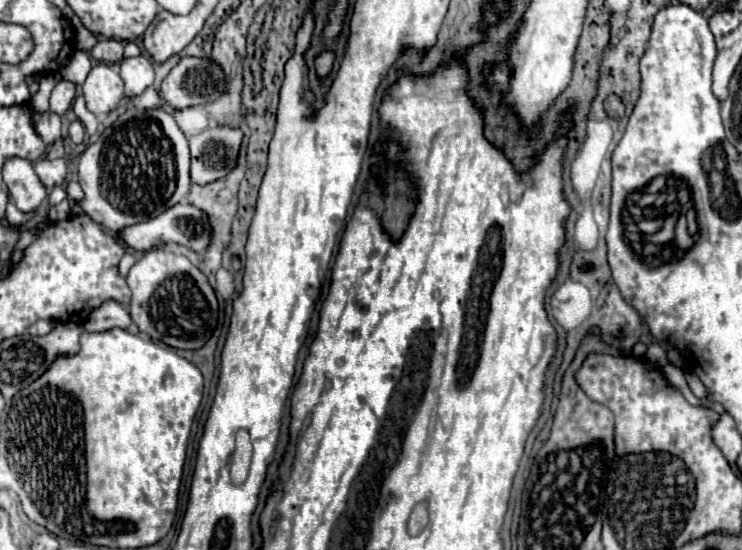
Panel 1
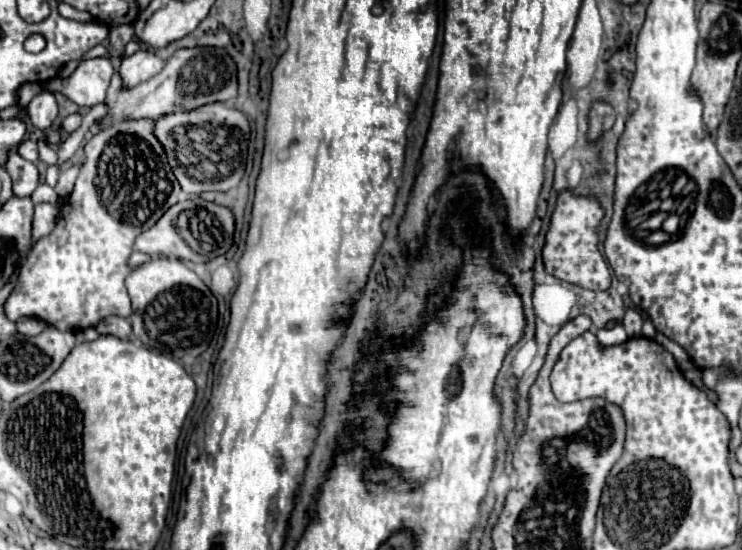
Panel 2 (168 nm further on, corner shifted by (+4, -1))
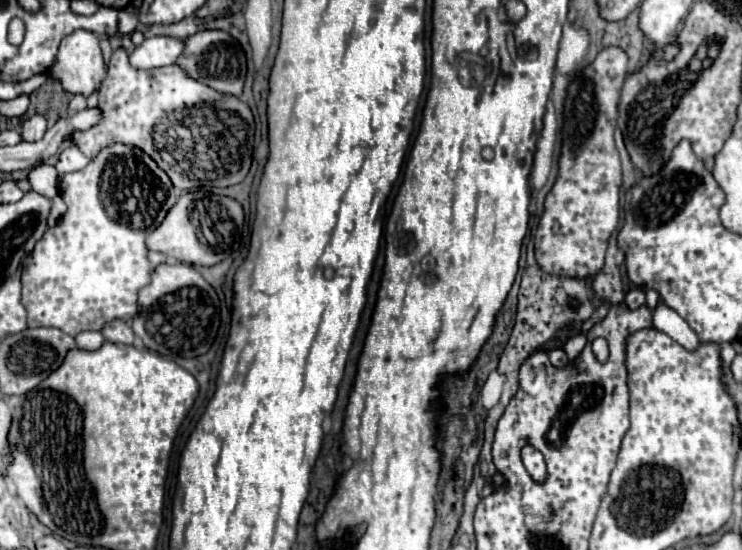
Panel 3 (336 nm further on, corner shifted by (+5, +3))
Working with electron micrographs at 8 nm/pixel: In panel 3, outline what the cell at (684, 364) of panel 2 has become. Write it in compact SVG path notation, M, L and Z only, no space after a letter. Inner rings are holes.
M663 300L657 302L655 314L653 314L653 326L657 330L669 334L675 342L685 346L687 350L695 350L699 344L697 334L689 328L689 324L675 310L671 310Z

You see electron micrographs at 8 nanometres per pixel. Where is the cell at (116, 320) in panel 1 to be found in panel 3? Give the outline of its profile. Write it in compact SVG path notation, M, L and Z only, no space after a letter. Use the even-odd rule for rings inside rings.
M113 320L113 322L105 324L101 334L107 342L113 342L113 344L133 344L133 340L135 340L131 326L123 320Z

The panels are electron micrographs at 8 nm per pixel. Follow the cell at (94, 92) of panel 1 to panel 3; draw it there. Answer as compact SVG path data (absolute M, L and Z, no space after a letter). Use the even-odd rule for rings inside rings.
M75 30L73 34L65 36L59 44L55 62L47 68L47 74L59 80L67 92L89 96L105 78L105 64L103 64L103 56L99 48L99 38L89 30Z

